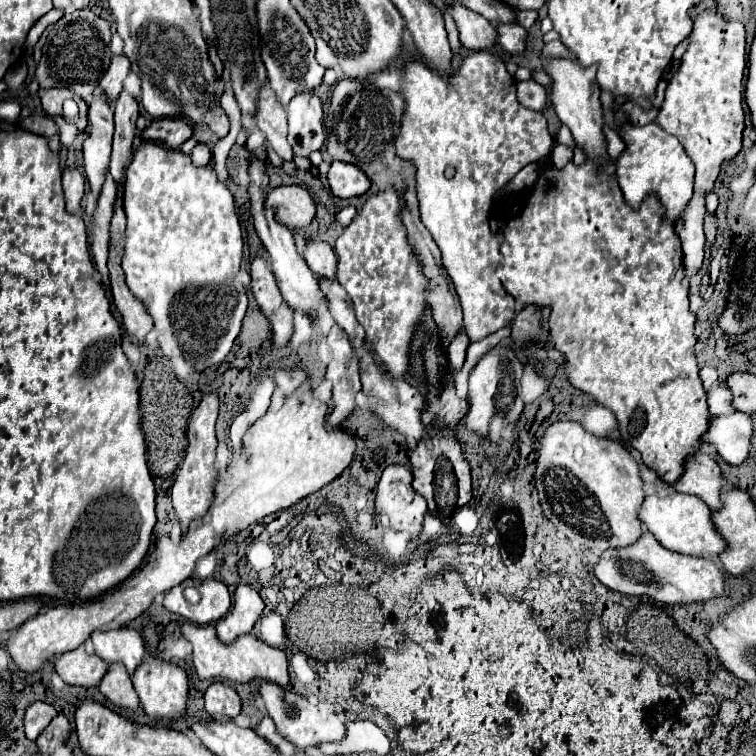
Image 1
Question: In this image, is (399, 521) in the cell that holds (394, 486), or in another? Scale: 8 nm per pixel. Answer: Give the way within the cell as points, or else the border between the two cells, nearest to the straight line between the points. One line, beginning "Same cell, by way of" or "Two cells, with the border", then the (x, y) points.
Same cell, by way of (388, 502)

